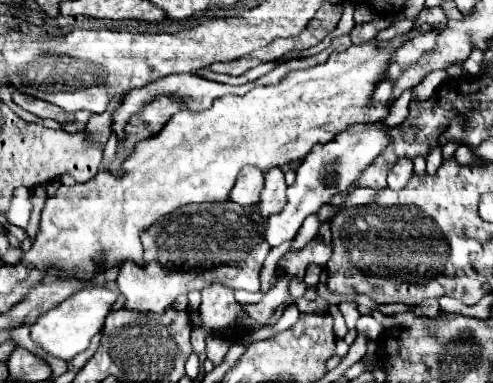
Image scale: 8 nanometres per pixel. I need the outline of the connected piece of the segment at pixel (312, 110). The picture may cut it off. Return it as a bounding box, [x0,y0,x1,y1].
[20,34,412,282]

